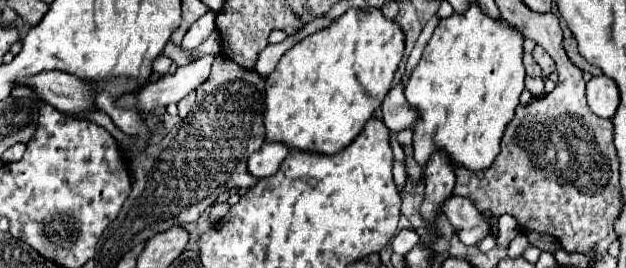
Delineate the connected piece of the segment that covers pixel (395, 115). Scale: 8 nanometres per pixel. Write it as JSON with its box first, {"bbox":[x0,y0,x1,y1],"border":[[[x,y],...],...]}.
{"bbox":[383,83,417,133],"border":[[[397,83],[385,97],[383,105],[383,123],[391,133],[399,133],[405,127],[411,127],[411,123],[417,119],[417,111],[409,107],[405,95],[403,95],[403,85]]]}

